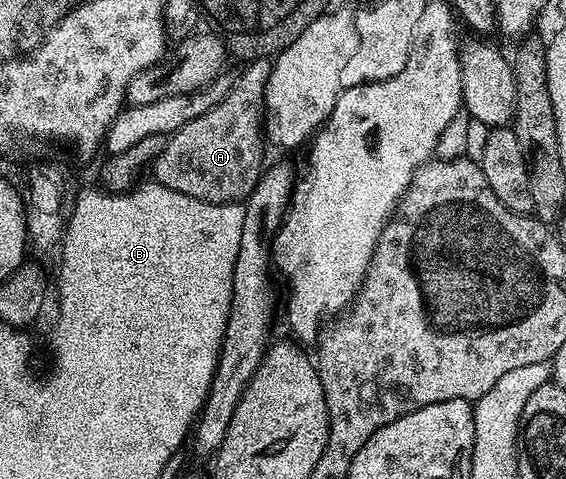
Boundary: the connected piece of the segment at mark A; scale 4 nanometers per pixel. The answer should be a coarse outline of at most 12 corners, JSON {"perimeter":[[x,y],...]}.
{"perimeter":[[269,58],[170,135],[153,182],[245,200],[264,170]]}

